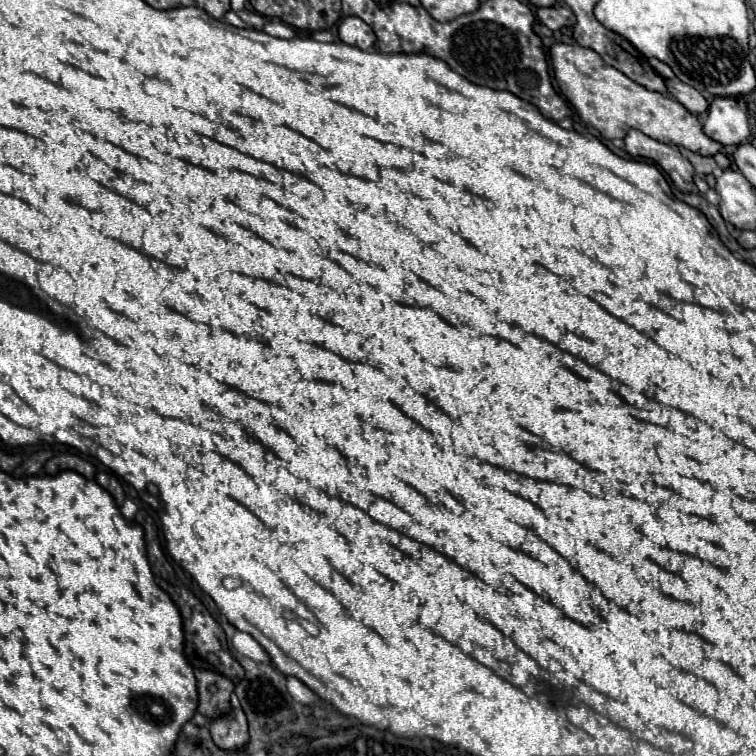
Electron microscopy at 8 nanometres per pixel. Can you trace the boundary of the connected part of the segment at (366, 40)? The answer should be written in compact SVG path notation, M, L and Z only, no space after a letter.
M356 16L344 18L340 28L338 28L338 34L340 34L340 40L344 44L352 44L356 48L372 50L376 44L376 34L372 32L372 28Z

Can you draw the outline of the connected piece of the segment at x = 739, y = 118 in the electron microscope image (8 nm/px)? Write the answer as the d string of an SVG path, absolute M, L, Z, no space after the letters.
M732 96L714 98L708 108L708 116L702 122L702 128L706 136L722 146L738 146L750 136L746 102Z

